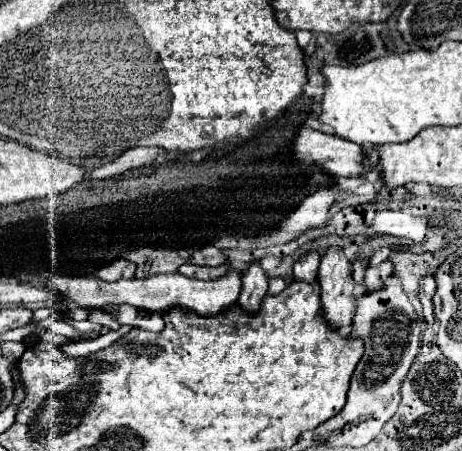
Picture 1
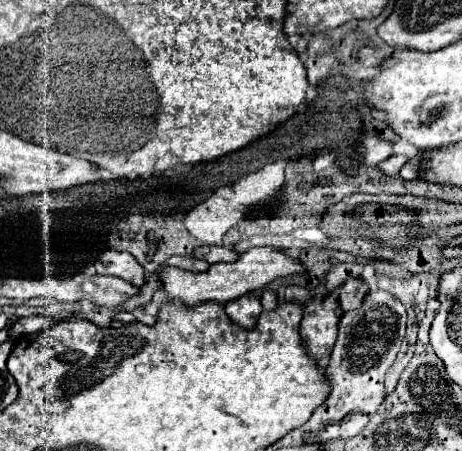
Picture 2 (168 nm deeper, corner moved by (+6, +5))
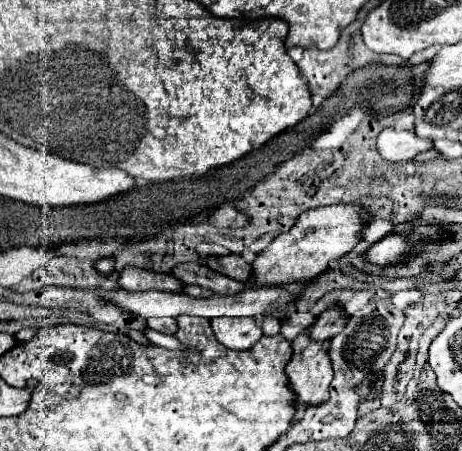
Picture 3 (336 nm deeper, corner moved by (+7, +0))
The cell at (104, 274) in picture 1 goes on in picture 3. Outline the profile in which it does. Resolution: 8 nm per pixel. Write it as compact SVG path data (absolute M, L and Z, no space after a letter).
M124 266L116 282L126 290L180 290L182 288L182 284L170 274L156 274L138 266Z

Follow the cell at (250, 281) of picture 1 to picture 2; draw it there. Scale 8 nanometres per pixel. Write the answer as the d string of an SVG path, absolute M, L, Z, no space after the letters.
M253 293L241 295L229 303L225 303L227 317L239 325L241 329L253 329L257 325L257 317L261 315L261 301Z

